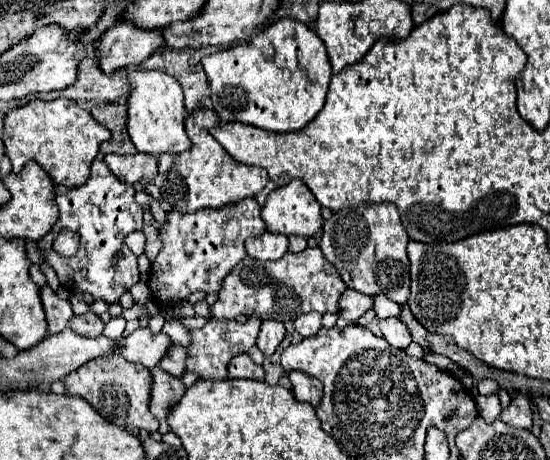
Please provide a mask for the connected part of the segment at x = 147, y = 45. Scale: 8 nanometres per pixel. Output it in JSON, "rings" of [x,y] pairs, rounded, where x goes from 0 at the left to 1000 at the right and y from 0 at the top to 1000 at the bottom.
{"rings":[[[216,46],[173,89],[176,146],[187,159],[205,159],[220,146],[253,141],[293,102],[296,80],[289,63],[253,63]]]}

